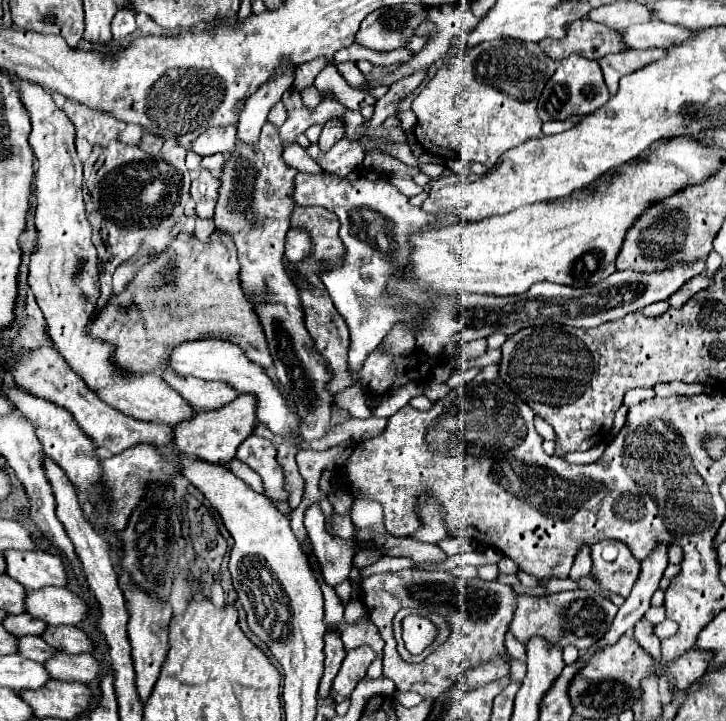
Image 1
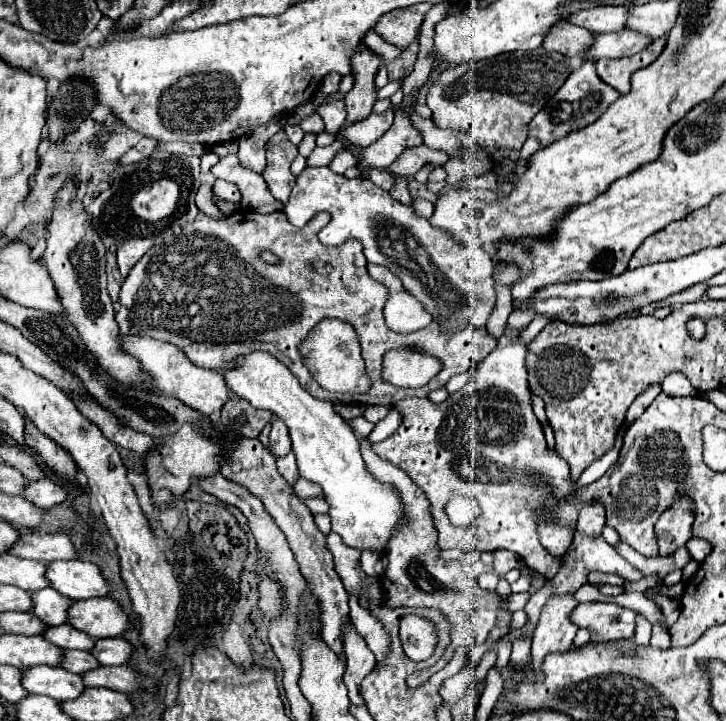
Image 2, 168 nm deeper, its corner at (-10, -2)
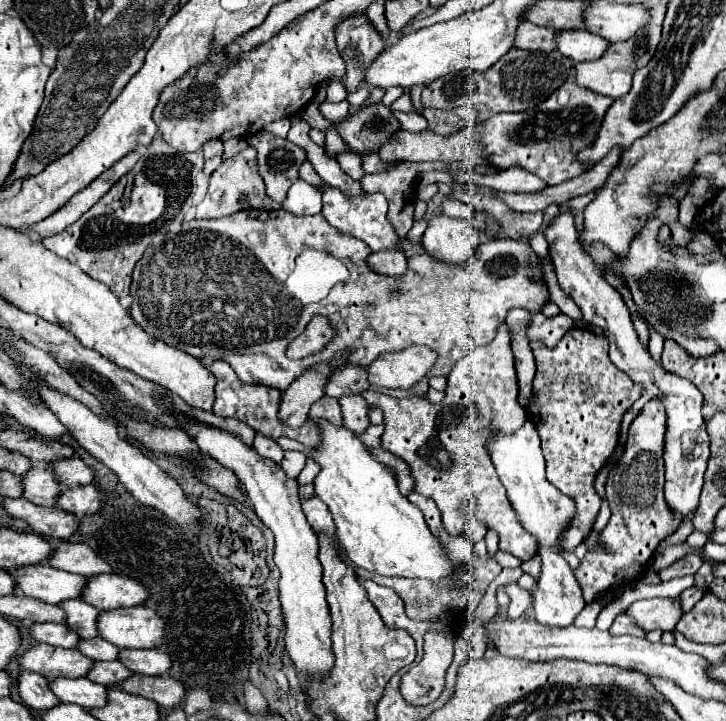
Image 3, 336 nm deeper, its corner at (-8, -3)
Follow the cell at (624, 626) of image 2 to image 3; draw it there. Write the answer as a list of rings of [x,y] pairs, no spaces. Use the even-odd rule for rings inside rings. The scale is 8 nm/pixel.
[[[672,598],[638,600],[626,612],[646,632],[656,630],[656,628],[660,628],[660,630],[674,630],[676,628],[676,622],[684,614],[680,600],[672,600]]]

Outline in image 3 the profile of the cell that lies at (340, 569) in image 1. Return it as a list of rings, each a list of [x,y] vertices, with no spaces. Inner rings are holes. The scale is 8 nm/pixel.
[[[308,458],[304,470],[300,472],[300,476],[296,480],[298,480],[298,484],[306,484],[306,482],[312,482],[316,478],[316,474],[318,474],[318,466],[316,466],[316,462],[312,462],[312,458]]]

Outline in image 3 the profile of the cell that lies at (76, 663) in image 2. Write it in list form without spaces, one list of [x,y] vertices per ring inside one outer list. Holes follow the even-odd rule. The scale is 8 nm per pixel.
[[[94,662],[94,668],[88,672],[92,682],[104,684],[106,688],[114,688],[118,682],[134,676],[122,662]]]

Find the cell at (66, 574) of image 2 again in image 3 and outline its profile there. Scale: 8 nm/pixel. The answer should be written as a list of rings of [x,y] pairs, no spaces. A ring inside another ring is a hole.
[[[100,574],[88,580],[82,600],[100,610],[144,606],[150,600],[150,590],[138,580],[118,574]]]

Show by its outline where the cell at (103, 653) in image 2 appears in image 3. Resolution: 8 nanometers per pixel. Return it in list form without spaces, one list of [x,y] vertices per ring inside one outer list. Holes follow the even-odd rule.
[[[122,650],[120,662],[142,676],[164,676],[172,668],[170,656],[164,650]]]

